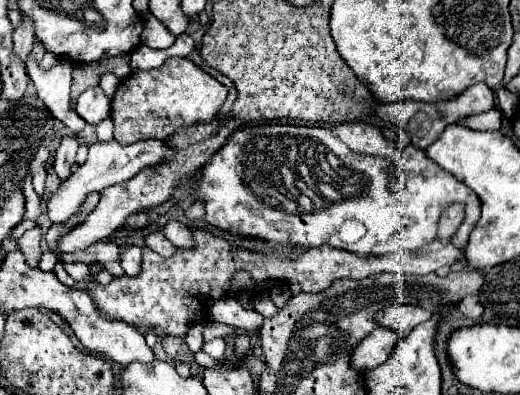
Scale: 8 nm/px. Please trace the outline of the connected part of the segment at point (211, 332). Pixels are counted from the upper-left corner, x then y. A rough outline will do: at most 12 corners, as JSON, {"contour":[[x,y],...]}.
{"contour":[[219,322],[208,323],[204,342],[213,338],[234,336],[234,327]]}

